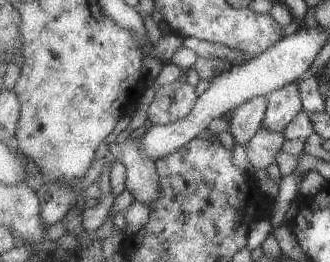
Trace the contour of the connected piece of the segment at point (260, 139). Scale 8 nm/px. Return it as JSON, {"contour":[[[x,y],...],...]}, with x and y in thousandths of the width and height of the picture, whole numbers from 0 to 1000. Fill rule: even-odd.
{"contour":[[[791,485],[742,561],[752,611],[776,653],[839,618],[839,595],[861,573],[870,523],[858,508]]]}

